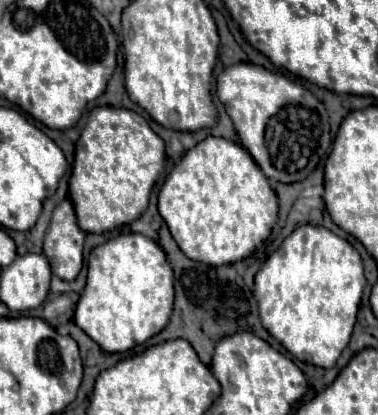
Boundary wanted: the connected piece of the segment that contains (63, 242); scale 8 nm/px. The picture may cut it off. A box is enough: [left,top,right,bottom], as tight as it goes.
[43,200,85,282]

